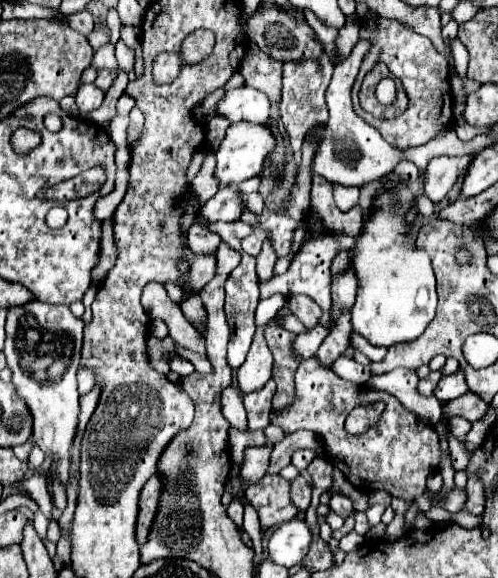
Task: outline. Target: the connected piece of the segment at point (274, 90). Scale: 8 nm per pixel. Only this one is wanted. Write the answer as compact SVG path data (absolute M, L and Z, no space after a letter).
M249 43L245 51L245 61L241 63L241 75L245 77L247 87L261 89L273 107L281 105L281 61L275 61L263 53L255 43Z

